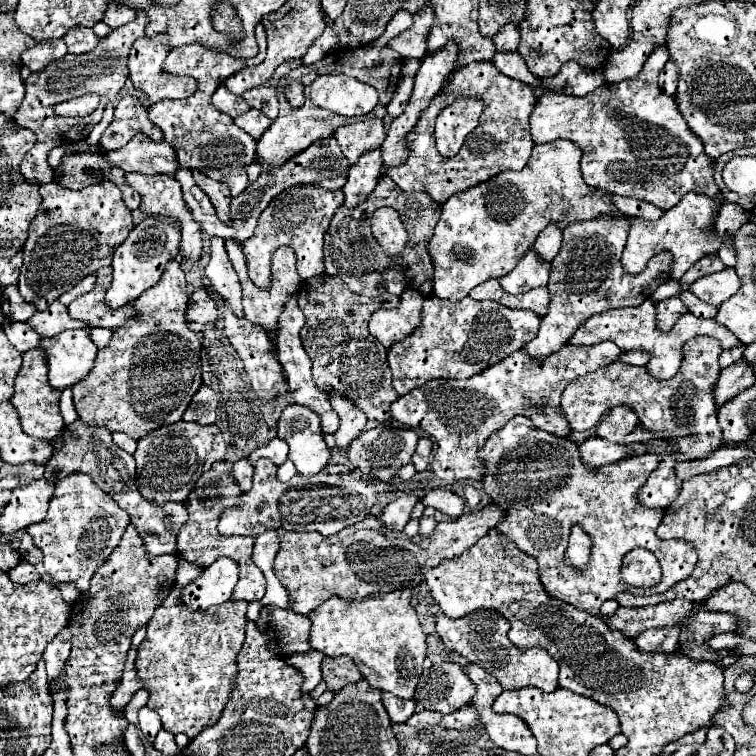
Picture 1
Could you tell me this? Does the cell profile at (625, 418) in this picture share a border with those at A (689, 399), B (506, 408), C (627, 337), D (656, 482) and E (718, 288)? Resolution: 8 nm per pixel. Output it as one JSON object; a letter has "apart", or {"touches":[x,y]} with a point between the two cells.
{"A":{"touches":[614,407]},"B":"apart","C":"apart","D":"apart","E":"apart"}

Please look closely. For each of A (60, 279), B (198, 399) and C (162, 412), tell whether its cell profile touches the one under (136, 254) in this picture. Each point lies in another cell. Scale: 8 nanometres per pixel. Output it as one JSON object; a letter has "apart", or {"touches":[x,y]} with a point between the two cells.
{"A":{"touches":[120,244]},"B":"apart","C":{"touches":[158,279]}}

